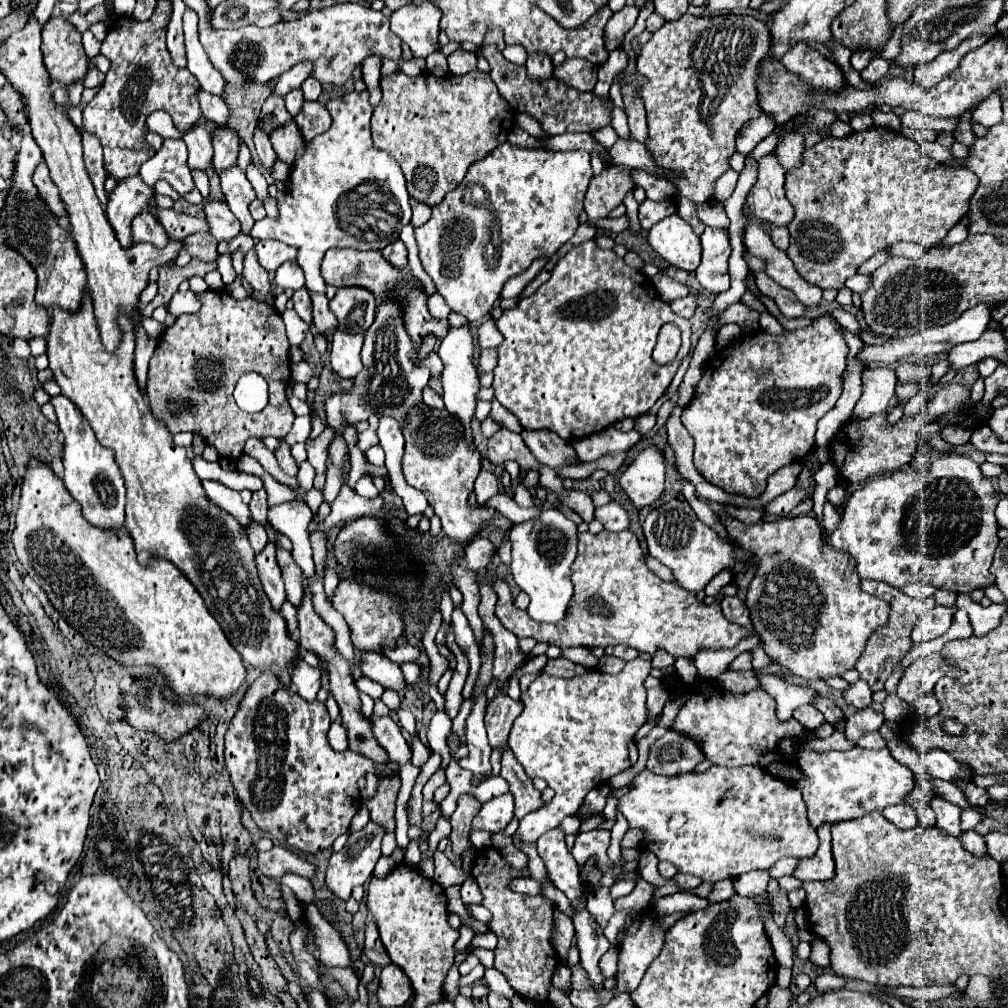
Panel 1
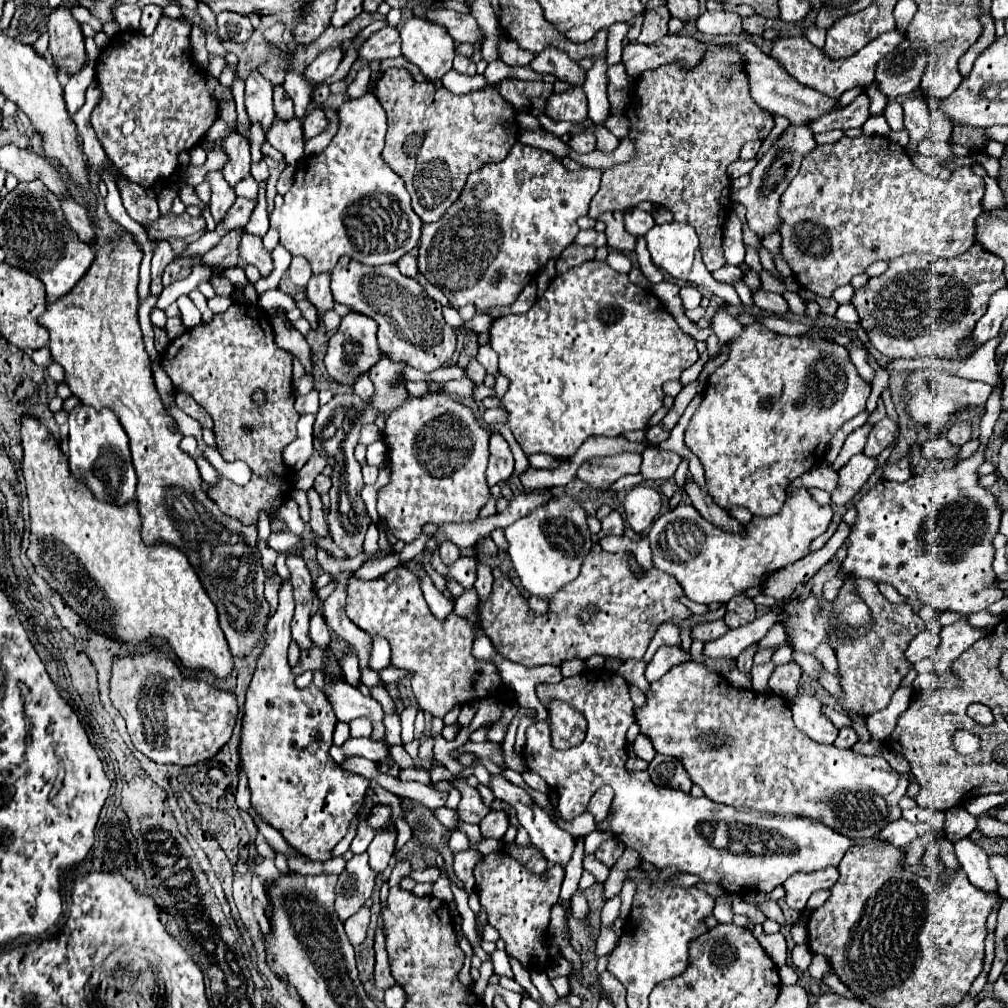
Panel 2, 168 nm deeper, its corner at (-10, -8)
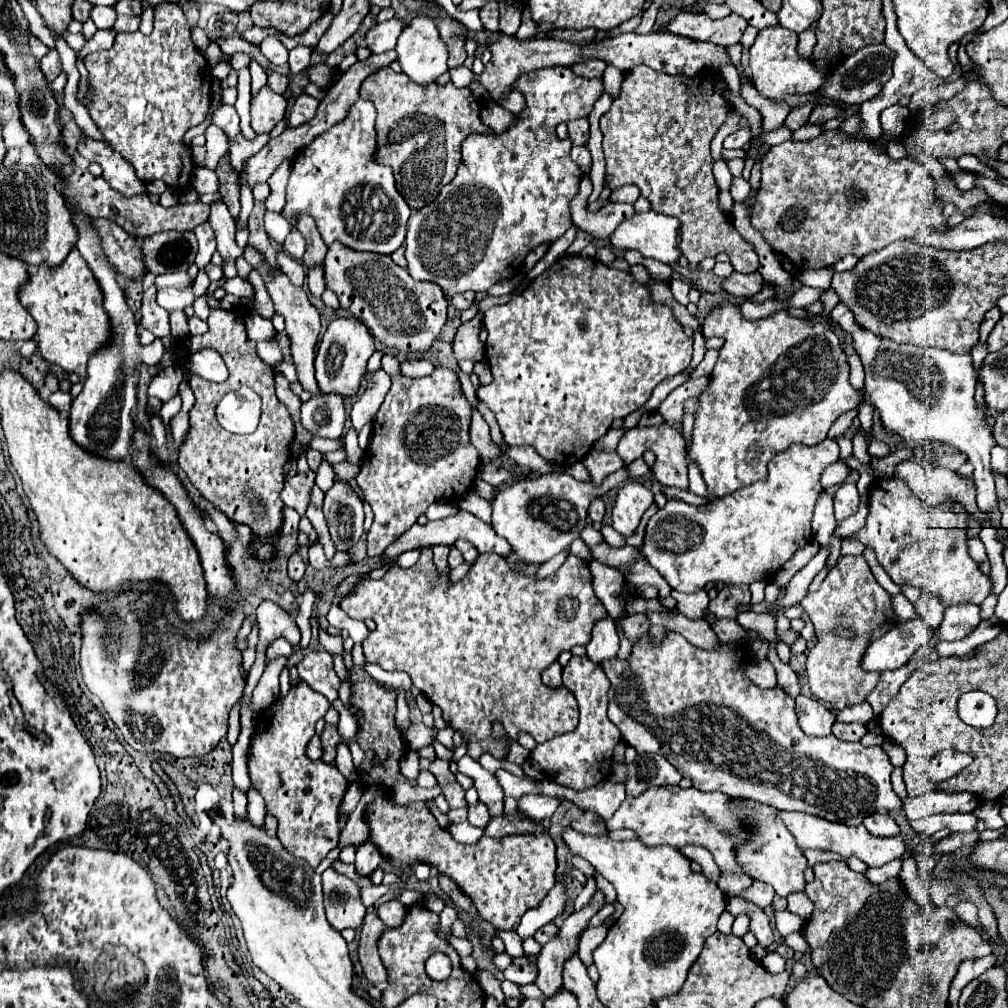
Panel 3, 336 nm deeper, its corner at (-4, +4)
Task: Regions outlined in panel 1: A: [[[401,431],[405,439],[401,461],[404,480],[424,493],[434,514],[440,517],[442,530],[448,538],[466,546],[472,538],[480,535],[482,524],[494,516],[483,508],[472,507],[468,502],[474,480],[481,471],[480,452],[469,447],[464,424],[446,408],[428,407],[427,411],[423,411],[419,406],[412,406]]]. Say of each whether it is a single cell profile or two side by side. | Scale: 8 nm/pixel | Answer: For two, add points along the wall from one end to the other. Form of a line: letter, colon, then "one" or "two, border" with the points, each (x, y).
A: one

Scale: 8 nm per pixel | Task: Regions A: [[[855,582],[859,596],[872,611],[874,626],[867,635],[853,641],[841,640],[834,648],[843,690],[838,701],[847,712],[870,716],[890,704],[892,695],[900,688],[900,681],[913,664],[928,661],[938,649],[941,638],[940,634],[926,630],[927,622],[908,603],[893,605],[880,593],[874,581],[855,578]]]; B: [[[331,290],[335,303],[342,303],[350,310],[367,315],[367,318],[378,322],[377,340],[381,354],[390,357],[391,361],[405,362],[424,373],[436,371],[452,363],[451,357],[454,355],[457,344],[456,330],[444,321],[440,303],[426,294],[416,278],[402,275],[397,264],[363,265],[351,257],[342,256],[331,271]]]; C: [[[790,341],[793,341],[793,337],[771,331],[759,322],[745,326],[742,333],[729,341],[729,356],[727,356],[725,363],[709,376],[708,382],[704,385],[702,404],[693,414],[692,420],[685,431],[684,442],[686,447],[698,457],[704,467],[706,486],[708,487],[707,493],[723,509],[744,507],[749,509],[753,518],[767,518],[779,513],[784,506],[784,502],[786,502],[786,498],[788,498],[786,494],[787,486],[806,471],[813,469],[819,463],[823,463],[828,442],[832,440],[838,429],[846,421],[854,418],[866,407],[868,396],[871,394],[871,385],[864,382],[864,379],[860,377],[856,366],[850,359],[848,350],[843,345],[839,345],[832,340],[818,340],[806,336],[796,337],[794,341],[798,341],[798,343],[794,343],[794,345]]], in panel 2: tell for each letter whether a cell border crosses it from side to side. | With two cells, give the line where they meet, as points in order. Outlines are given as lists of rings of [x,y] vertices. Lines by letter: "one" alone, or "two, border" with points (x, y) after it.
A: two, border (925, 630), (916, 634), (905, 648), (905, 658), (912, 664)
B: one
C: one

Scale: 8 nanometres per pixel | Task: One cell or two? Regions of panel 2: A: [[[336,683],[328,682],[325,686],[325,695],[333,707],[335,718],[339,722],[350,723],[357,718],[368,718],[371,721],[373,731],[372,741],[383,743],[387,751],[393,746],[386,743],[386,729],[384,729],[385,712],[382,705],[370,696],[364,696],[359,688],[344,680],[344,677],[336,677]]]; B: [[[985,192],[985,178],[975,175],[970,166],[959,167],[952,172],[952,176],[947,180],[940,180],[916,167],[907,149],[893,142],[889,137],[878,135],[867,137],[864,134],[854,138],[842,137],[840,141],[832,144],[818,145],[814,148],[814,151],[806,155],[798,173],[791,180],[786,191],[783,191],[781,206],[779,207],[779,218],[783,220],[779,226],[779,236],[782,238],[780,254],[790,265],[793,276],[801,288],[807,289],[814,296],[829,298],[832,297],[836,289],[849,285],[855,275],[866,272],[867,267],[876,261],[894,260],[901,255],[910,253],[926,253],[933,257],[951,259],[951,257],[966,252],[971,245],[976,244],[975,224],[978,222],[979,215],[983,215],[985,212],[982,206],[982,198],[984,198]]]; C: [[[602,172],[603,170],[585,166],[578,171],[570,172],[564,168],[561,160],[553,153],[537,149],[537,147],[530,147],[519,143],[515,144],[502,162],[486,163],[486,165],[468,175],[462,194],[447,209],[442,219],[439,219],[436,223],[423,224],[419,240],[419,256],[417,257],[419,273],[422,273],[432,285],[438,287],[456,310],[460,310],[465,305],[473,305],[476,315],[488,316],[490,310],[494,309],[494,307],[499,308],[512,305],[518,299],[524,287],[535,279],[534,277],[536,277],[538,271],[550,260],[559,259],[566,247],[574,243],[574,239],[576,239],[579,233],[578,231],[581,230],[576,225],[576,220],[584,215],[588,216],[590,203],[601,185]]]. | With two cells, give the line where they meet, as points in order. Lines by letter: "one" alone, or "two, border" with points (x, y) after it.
A: one
B: one
C: one

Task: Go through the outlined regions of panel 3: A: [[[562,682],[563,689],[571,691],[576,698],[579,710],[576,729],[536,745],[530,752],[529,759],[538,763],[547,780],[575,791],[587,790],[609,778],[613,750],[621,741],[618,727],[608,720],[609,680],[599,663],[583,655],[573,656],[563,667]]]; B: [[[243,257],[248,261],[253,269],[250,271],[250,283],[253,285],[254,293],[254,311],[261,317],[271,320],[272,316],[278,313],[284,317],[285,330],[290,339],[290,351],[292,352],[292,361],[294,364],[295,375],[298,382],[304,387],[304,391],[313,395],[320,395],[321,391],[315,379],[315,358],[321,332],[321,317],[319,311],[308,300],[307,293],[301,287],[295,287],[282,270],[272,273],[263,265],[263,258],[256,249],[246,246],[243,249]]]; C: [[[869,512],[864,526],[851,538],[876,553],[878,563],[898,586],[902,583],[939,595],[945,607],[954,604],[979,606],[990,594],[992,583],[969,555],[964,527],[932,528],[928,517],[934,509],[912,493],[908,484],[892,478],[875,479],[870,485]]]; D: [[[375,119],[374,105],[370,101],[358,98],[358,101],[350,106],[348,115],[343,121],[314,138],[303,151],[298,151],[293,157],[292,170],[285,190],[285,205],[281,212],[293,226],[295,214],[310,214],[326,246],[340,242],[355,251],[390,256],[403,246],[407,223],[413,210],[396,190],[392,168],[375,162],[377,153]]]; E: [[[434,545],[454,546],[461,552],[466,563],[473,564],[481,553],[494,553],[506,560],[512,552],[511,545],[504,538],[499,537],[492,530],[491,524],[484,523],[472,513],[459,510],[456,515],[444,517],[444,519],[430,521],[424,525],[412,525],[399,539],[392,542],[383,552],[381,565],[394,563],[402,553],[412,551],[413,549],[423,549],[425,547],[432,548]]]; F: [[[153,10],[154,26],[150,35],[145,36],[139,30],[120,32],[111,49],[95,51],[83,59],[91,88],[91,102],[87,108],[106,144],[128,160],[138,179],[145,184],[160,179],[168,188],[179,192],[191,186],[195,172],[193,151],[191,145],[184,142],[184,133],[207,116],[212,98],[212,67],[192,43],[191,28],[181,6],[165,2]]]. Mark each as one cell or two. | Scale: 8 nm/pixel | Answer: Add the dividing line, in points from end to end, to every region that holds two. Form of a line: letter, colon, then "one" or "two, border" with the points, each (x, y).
A: one
B: two, border (253, 269), (255, 268), (260, 273), (267, 293), (273, 302), (275, 313)
C: one
D: one
E: two, border (454, 545), (453, 543), (458, 538), (464, 538), (472, 544), (478, 554)
F: one

